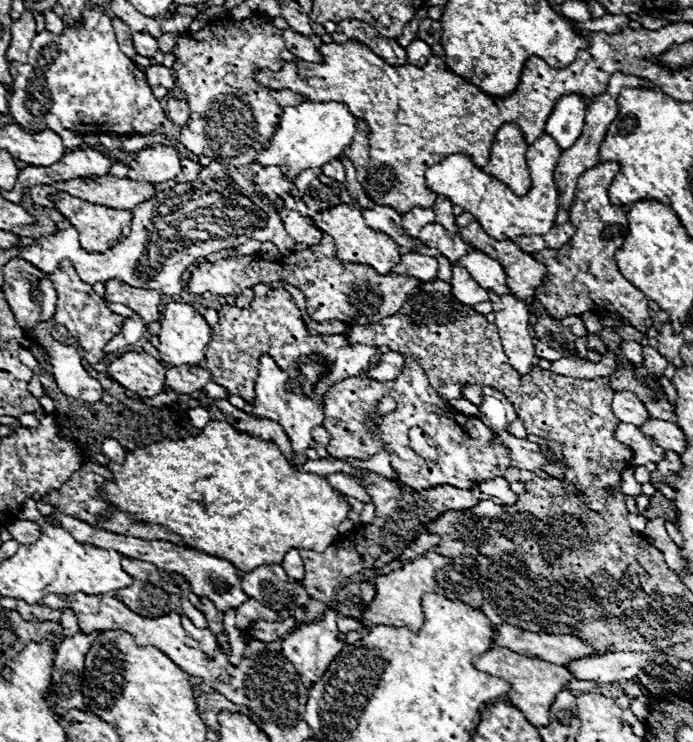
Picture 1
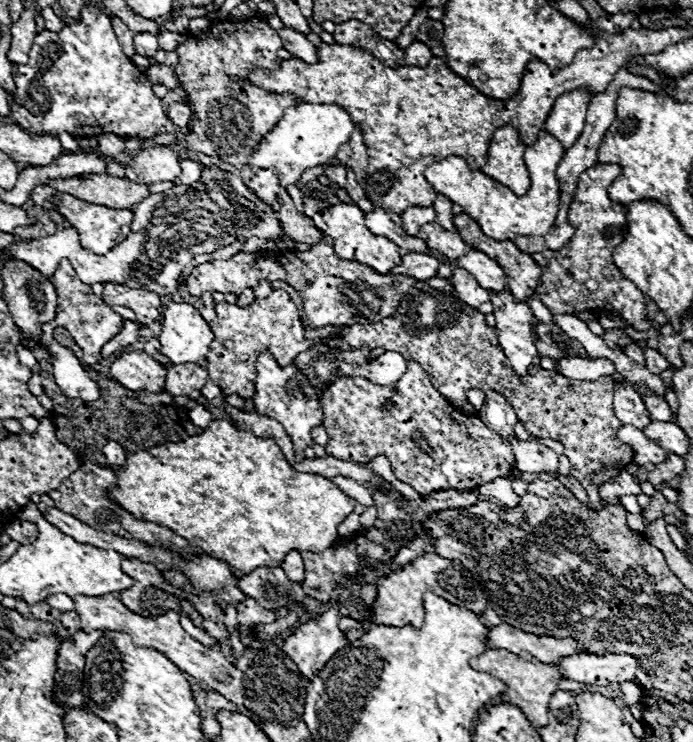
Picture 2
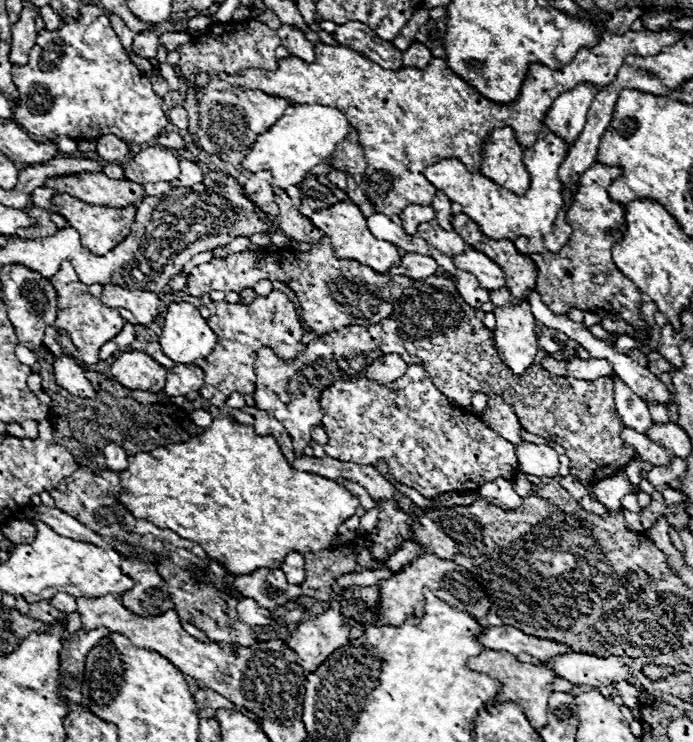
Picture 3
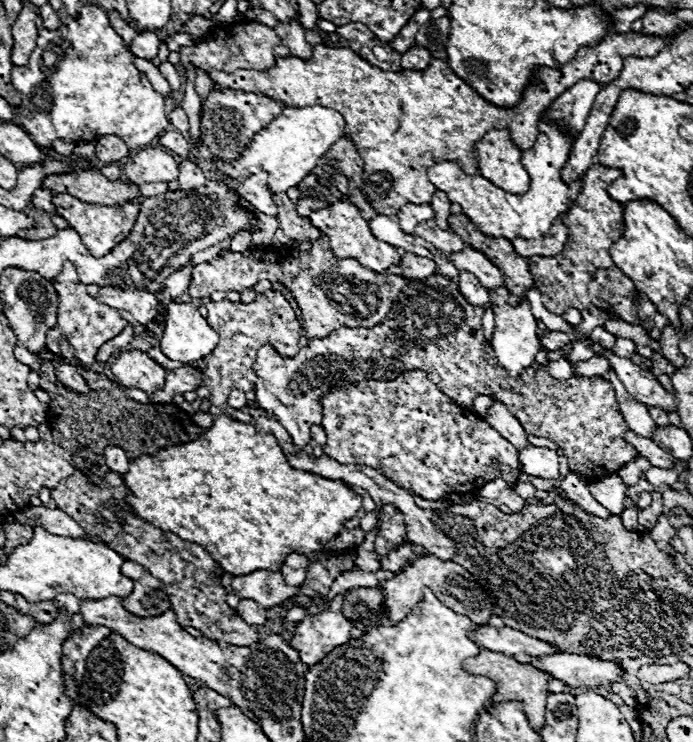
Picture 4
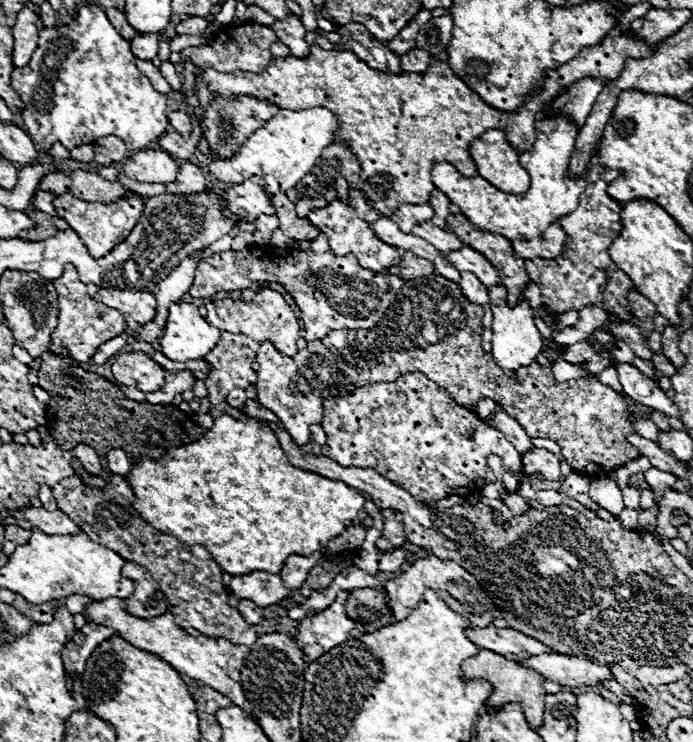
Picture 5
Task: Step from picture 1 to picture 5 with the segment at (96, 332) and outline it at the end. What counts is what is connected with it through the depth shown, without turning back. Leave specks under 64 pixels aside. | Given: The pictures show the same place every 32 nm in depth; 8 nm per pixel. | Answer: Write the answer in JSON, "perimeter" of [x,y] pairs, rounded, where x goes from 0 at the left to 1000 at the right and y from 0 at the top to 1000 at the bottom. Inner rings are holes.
{"perimeter":[[[95,356],[89,372],[75,377],[75,383],[87,399],[87,431],[81,447],[75,447],[75,464],[84,466],[84,474],[78,477],[87,477],[87,469],[95,466],[110,488],[130,488],[144,464],[162,458],[182,442],[182,431],[170,418],[156,415],[124,396],[124,385],[113,377],[113,367],[104,356]]]}

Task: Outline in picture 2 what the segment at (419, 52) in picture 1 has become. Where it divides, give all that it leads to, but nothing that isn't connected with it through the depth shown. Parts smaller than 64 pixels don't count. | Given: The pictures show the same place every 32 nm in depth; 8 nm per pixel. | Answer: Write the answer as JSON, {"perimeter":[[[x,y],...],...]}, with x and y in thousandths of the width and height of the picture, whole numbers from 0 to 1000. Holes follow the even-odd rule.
{"perimeter":[[[597,54],[589,65],[586,65],[586,78],[583,84],[589,89],[603,89],[603,92],[612,92],[618,86],[618,81],[623,78],[623,70],[615,59],[606,59],[603,54]]]}

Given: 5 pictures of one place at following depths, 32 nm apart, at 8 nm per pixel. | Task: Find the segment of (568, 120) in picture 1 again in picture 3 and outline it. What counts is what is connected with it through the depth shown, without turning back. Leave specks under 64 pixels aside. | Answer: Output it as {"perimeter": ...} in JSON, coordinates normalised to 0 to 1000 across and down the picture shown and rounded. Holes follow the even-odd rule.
{"perimeter":[[[834,113],[831,119],[808,127],[791,148],[785,167],[825,197],[846,167],[846,154],[857,129],[860,119],[851,113]]]}

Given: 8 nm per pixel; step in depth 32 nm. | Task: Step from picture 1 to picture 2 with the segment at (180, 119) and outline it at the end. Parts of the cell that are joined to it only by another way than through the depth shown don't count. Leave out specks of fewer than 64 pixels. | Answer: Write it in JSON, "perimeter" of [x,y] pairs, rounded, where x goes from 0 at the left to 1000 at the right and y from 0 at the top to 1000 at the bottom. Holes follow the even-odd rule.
{"perimeter":[[[248,137],[242,143],[242,159],[260,170],[260,173],[268,173],[271,164],[274,164],[274,146],[268,143],[268,137]]]}

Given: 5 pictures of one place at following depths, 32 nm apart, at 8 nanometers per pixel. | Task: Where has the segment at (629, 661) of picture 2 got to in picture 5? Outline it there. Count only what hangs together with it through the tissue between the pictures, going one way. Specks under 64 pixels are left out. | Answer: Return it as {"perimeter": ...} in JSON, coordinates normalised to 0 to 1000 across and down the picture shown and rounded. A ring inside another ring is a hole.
{"perimeter":[[[779,881],[753,889],[750,895],[771,900],[788,916],[808,919],[814,925],[860,925],[872,916],[883,916],[880,898],[860,895],[843,884],[808,884],[808,881]]]}

